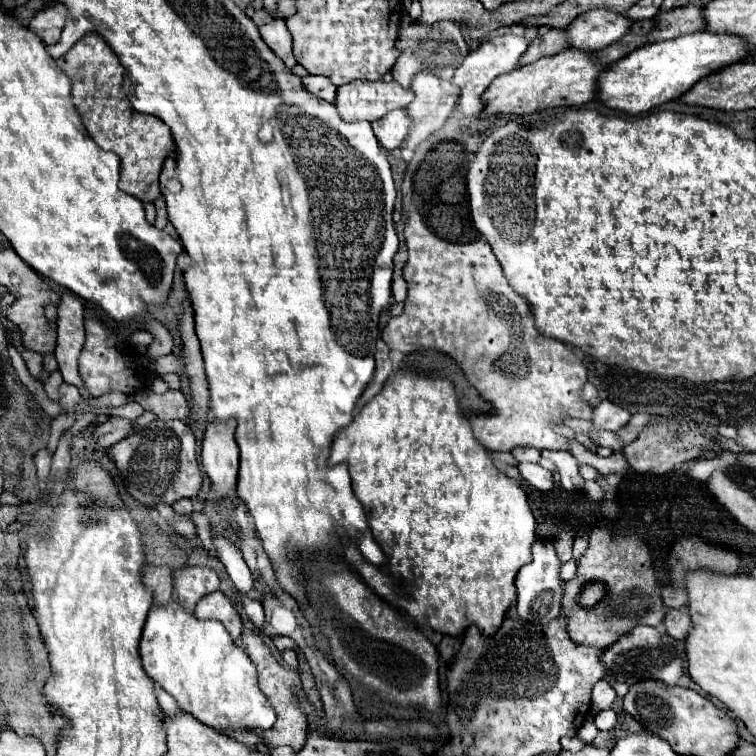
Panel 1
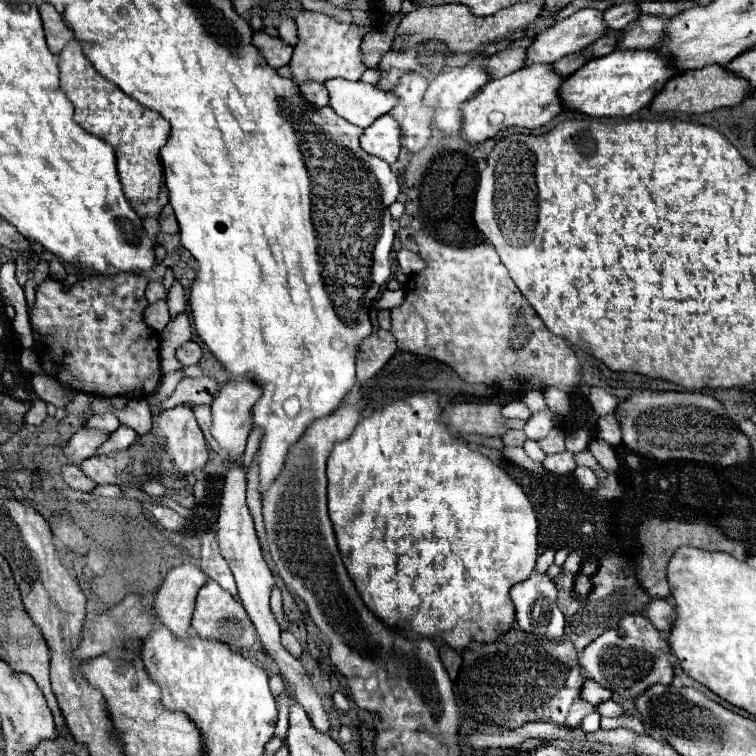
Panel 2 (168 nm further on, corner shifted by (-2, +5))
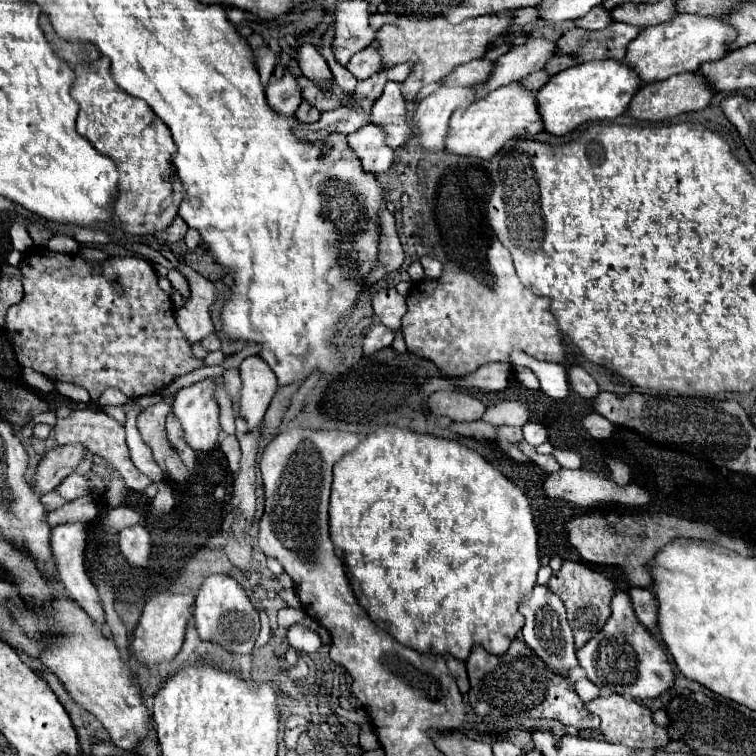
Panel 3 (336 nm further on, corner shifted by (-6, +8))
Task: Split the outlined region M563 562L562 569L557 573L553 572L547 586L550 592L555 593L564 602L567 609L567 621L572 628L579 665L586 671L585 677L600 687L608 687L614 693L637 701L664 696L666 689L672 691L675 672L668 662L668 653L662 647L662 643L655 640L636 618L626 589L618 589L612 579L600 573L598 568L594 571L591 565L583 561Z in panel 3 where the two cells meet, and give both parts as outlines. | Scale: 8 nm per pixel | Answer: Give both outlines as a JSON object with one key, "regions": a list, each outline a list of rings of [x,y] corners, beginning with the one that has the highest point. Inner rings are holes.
{"regions":[[[[580,560],[563,562],[562,569],[557,573],[553,572],[547,586],[550,588],[550,592],[555,593],[564,602],[575,646],[577,649],[581,649],[587,641],[601,631],[610,618],[612,596],[618,588],[612,579],[600,573],[598,568],[594,571],[591,565]]],[[[624,588],[614,592],[610,618],[601,631],[587,641],[581,649],[577,649],[579,665],[586,671],[585,677],[589,681],[637,701],[664,696],[666,689],[672,691],[675,672],[667,657],[668,653],[662,647],[662,643],[655,640],[636,618]]]]}

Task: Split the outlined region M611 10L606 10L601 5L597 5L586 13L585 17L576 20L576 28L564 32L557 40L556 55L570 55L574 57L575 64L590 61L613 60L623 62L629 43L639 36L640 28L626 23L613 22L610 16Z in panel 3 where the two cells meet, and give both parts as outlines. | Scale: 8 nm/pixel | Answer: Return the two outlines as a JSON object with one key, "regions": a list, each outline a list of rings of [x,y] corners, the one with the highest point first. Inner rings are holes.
{"regions":[[[[597,5],[590,9],[589,13],[586,13],[585,17],[579,17],[576,20],[576,26],[580,29],[586,30],[600,30],[608,27],[610,23],[613,23],[613,17],[610,16],[611,10],[606,10],[601,5]]],[[[613,22],[608,27],[600,30],[586,30],[576,27],[564,32],[557,40],[556,55],[570,55],[574,57],[575,64],[590,61],[613,60],[623,62],[629,43],[639,36],[640,28],[626,23]]]]}

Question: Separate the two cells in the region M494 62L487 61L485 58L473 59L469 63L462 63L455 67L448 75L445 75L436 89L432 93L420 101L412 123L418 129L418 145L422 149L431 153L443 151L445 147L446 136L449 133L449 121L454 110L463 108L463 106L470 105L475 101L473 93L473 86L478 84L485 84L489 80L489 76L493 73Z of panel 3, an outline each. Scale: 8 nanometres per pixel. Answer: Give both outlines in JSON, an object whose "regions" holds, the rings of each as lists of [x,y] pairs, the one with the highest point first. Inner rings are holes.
{"regions":[[[[485,58],[473,59],[469,63],[462,63],[445,75],[438,85],[444,86],[475,86],[485,84],[493,73],[494,62]]],[[[436,85],[436,89],[420,101],[412,117],[418,129],[418,145],[431,153],[443,151],[453,111],[474,101],[471,86]]]]}

